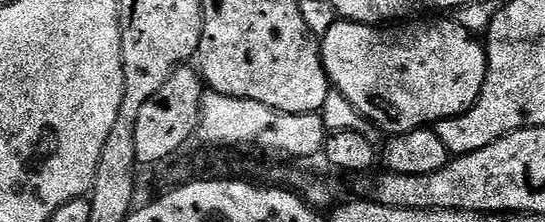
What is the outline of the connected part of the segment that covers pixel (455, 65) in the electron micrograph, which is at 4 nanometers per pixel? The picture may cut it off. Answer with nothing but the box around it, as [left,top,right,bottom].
[321,16,487,135]

